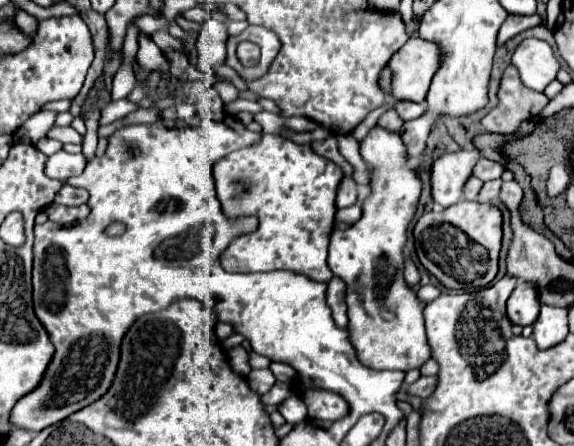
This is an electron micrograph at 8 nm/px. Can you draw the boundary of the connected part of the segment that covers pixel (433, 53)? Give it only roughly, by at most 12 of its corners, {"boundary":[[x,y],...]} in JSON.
{"boundary":[[413,35],[389,61],[391,101],[423,101],[443,51]]}

